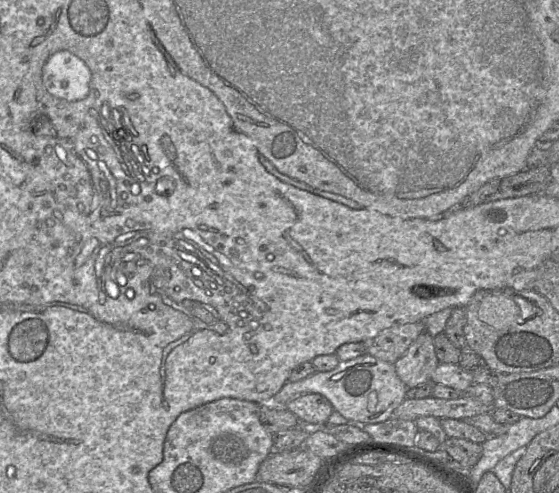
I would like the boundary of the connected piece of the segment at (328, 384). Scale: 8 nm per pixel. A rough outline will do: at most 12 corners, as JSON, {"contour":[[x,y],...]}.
{"contour":[[367,353],[288,381],[271,404],[317,393],[348,421],[391,418],[408,389]]}

